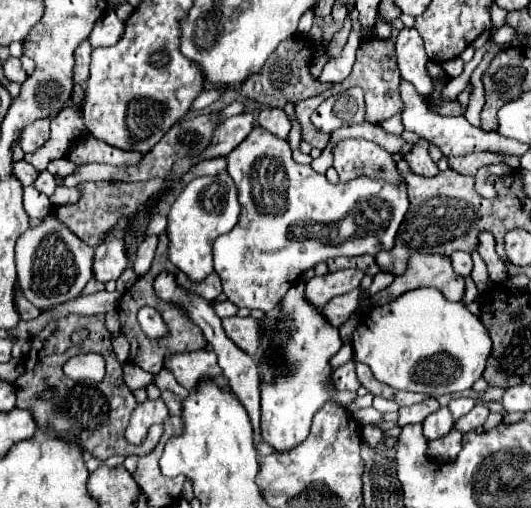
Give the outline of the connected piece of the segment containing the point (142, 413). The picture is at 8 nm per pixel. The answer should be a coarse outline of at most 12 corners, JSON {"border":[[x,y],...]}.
{"border":[[163,400],[137,404],[127,440],[133,444],[147,438],[153,424],[167,418]]}

